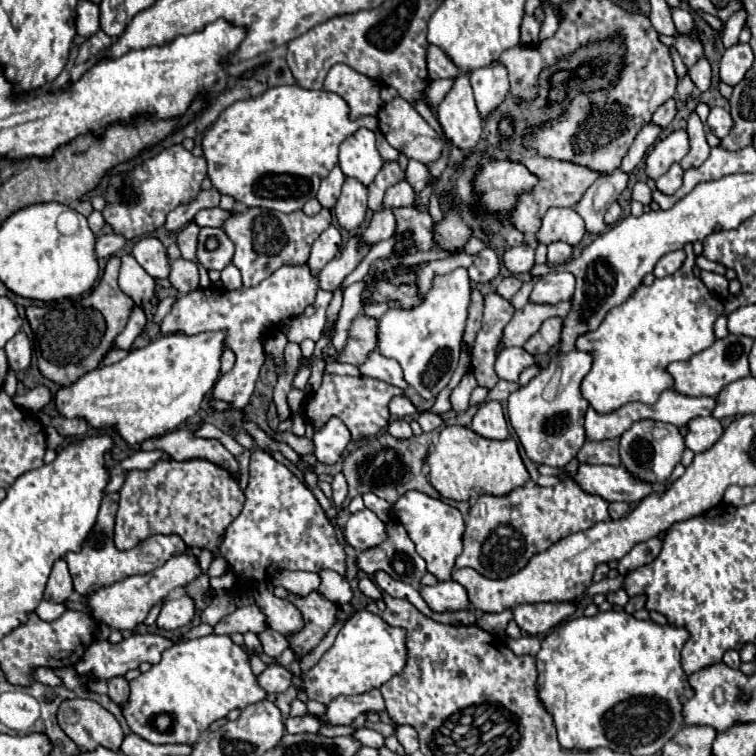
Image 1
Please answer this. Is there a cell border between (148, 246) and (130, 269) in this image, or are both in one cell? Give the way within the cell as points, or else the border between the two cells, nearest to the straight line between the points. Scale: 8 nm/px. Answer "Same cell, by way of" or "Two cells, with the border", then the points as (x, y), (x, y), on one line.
Two cells, with the border (131, 254), (137, 260), (137, 263), (156, 280)

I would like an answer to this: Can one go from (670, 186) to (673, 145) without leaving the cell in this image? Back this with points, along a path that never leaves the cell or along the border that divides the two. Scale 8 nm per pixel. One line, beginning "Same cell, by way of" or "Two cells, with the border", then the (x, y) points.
Two cells, with the border (655, 183), (657, 182), (657, 179), (659, 179), (661, 175), (664, 175), (674, 164), (680, 163)

